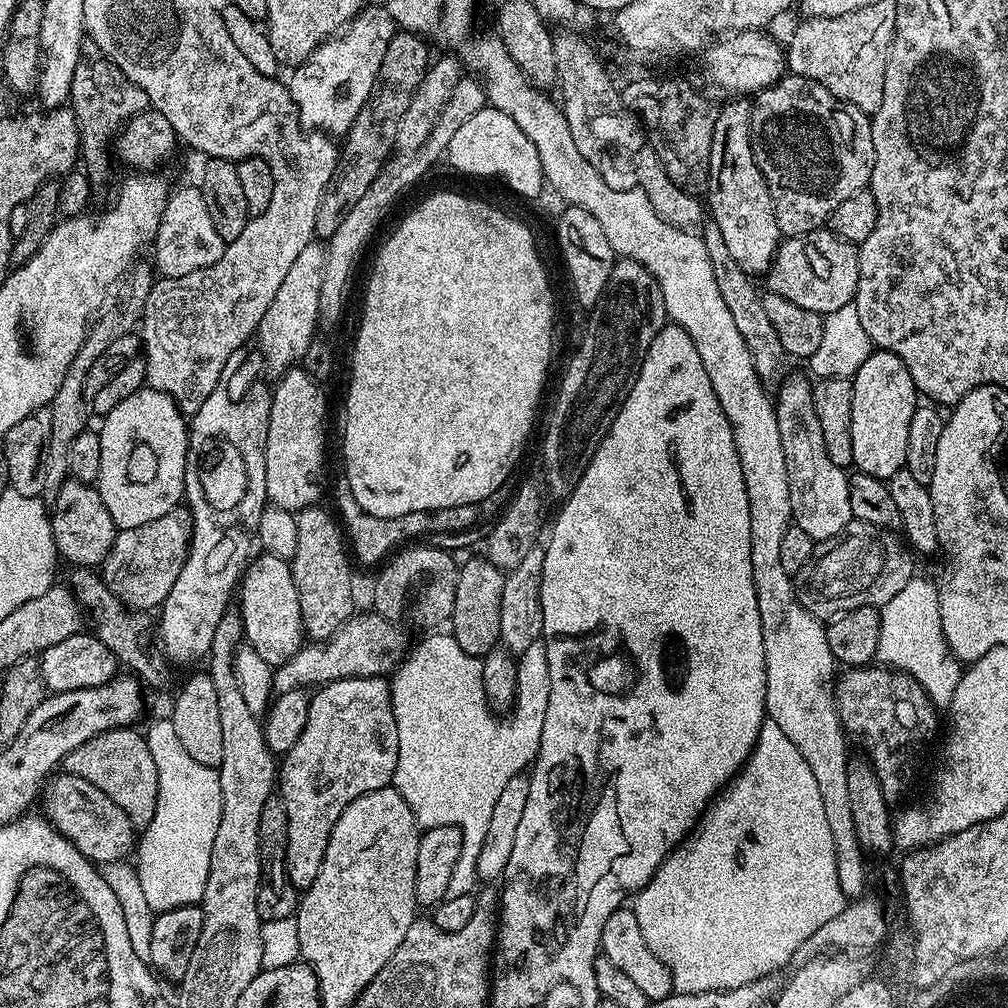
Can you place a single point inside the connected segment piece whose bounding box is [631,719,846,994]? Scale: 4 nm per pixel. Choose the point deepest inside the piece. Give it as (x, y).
(733, 902)

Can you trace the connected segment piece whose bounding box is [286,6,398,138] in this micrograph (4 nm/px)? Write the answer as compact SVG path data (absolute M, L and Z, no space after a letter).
M365 6L343 31L319 44L301 64L291 69L292 77L286 80L286 87L305 129L336 138L343 137L352 129L354 118L358 118L372 92L386 46L390 46L397 31L385 8Z

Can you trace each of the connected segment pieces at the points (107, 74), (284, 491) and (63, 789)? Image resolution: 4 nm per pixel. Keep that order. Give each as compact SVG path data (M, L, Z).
M99 54L93 56L85 55L78 62L78 70L74 70L74 82L70 82L70 94L68 95L70 107L74 110L76 121L80 123L80 154L82 164L85 169L90 168L108 168L114 164L113 144L124 123L130 118L134 118L140 112L149 111L150 105L146 94L138 86L134 86L134 82L130 82L130 78L126 78L126 74L122 74L122 70L115 68L110 61L105 60Z
M296 366L292 368L280 381L277 382L276 388L271 389L272 393L272 405L270 406L270 418L268 419L268 429L266 430L266 446L264 447L264 453L266 454L266 494L269 501L275 507L286 510L293 514L301 512L303 508L310 508L321 503L320 495L324 492L324 423L328 420L328 400L324 397L324 392L321 385L313 376L308 373L302 366Z
M61 771L43 785L42 800L43 796L42 812L48 823L56 827L56 831L63 834L93 864L101 866L115 860L124 860L133 851L132 819L108 795L98 790L98 786L86 782L86 778Z

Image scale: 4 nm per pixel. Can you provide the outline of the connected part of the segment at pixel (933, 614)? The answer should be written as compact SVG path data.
M913 578L880 608L880 633L876 660L913 676L937 709L946 710L958 690L961 661L953 656L942 634L940 621L940 593L937 585L928 580Z

